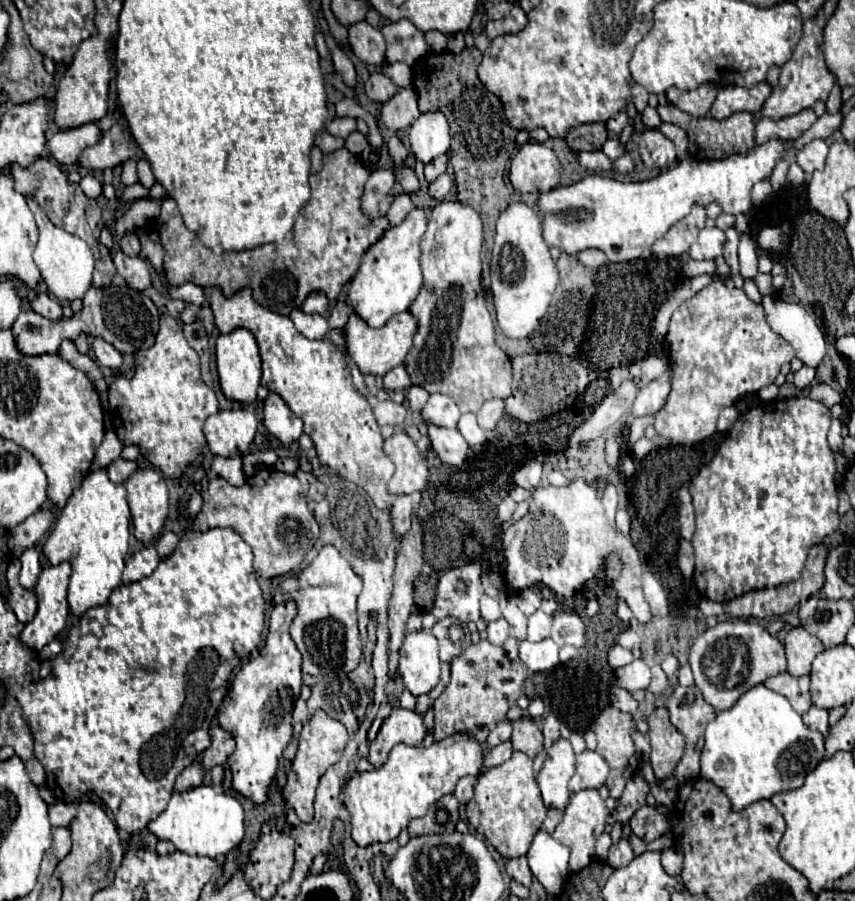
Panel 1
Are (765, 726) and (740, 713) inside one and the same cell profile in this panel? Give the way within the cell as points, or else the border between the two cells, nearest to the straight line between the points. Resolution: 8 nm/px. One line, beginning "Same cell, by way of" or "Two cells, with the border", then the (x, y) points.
Same cell, by way of (758, 724)

